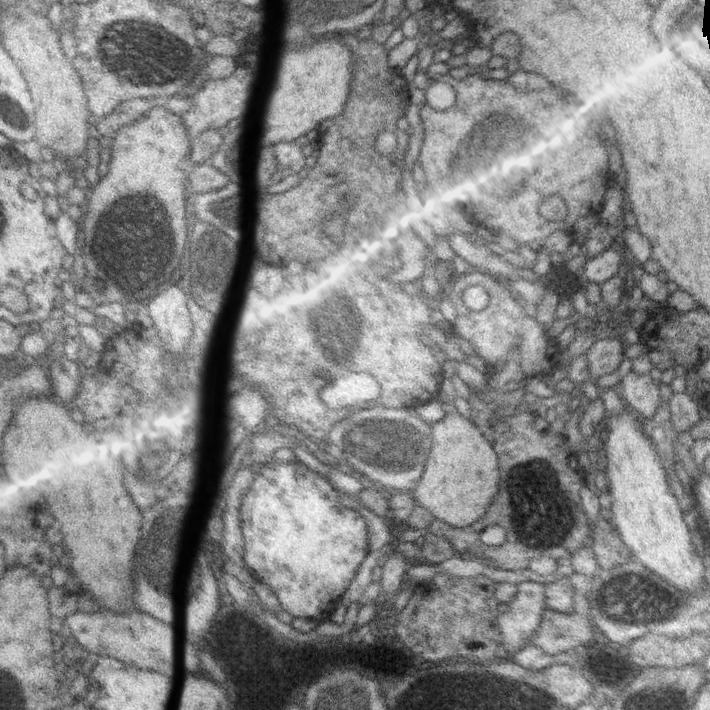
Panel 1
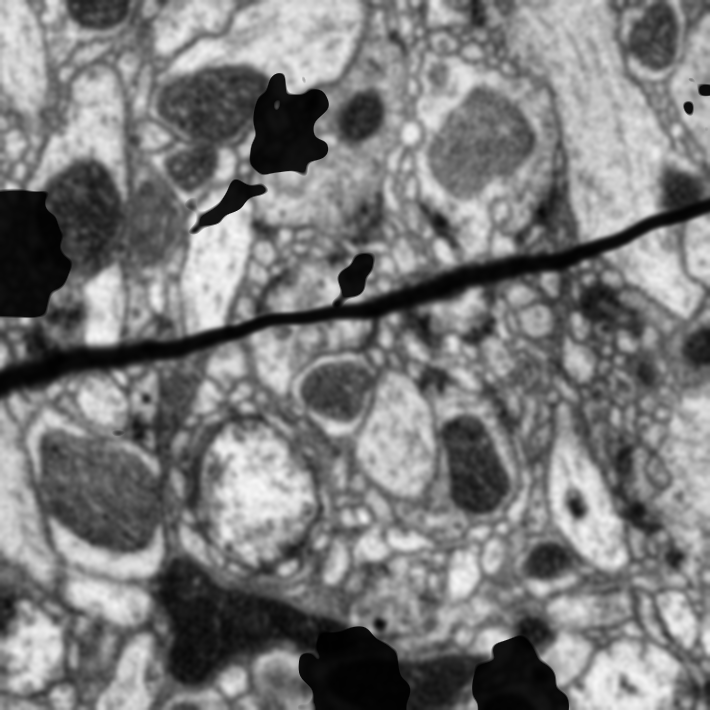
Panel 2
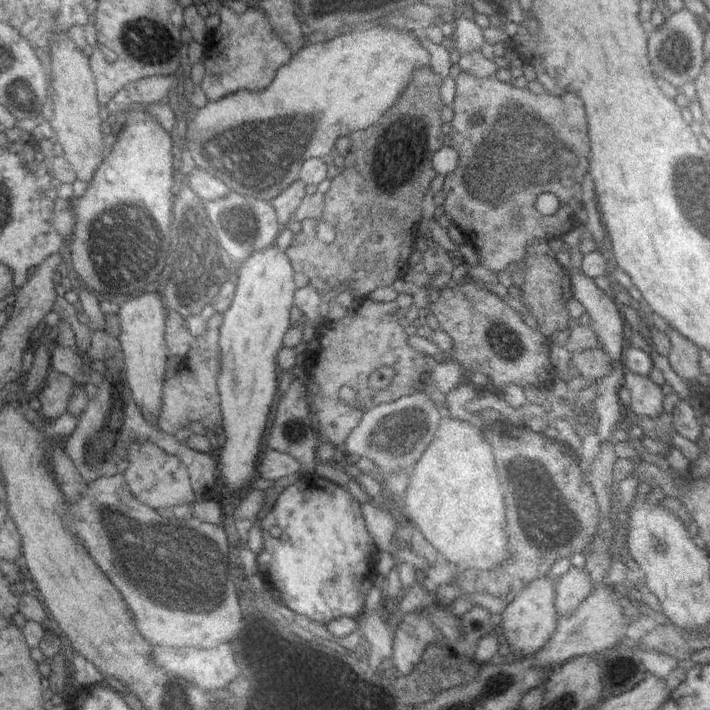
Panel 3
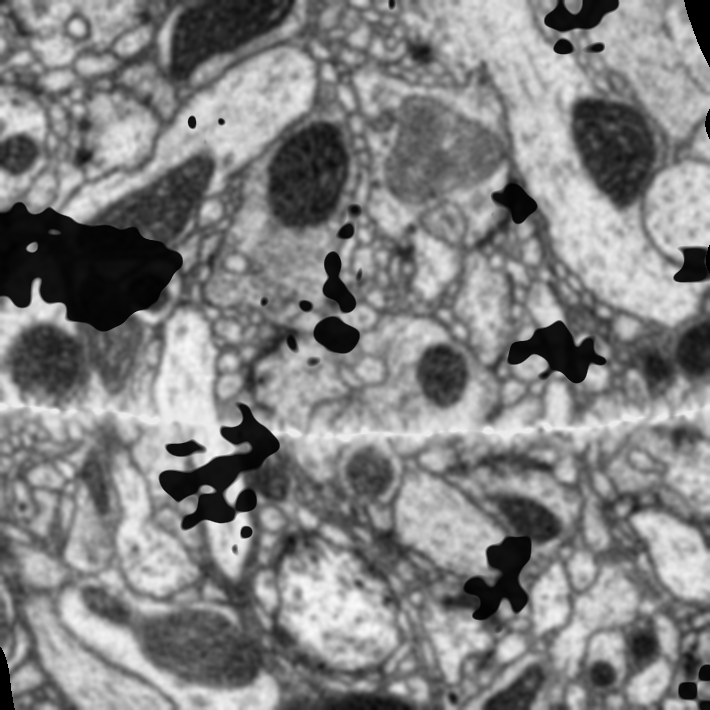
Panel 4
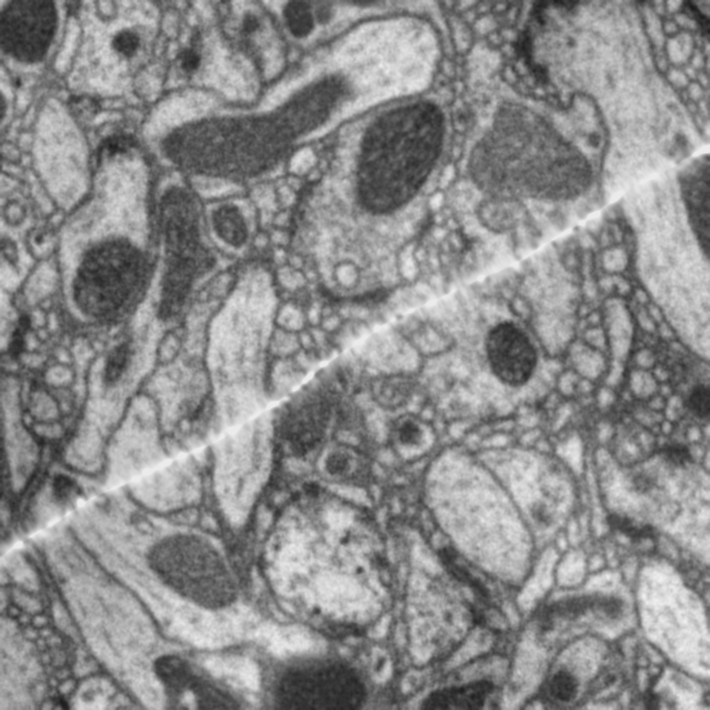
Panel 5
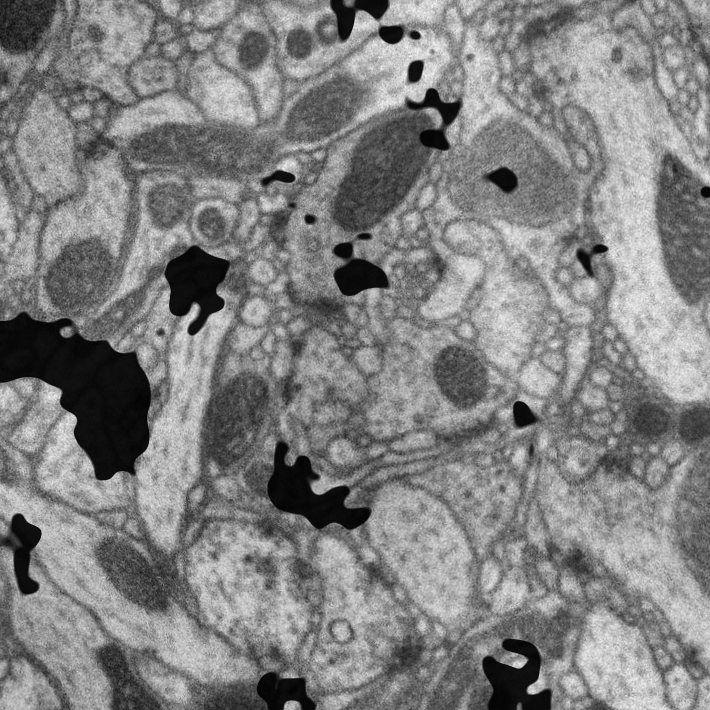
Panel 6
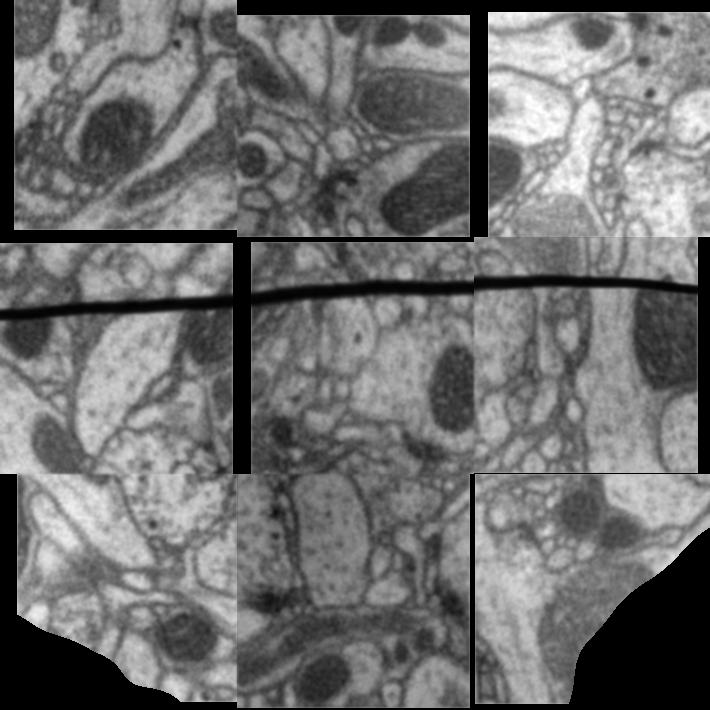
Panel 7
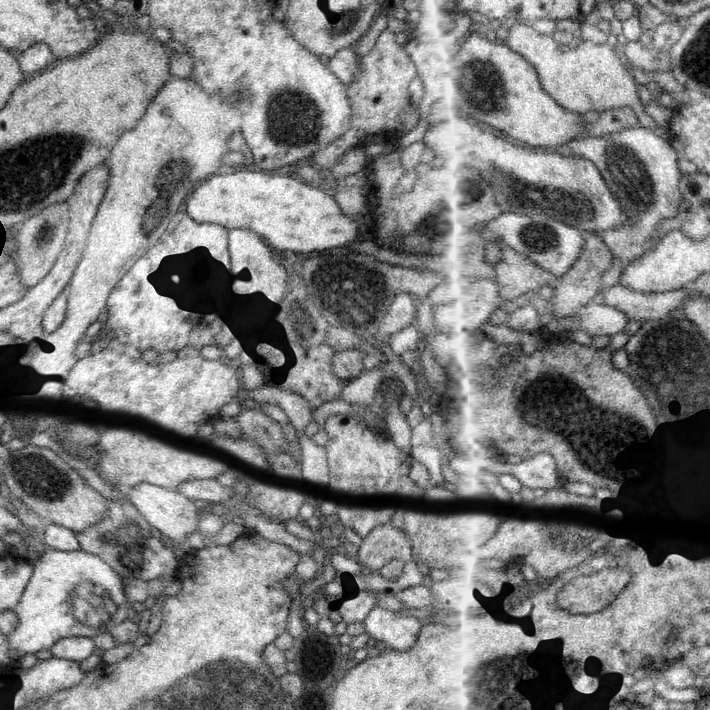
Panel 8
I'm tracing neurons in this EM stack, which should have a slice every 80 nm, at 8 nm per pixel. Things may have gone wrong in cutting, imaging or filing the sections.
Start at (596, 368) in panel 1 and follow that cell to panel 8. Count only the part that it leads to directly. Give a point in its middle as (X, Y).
(383, 544)

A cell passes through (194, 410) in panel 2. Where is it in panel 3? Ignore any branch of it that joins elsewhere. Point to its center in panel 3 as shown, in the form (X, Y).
(275, 465)

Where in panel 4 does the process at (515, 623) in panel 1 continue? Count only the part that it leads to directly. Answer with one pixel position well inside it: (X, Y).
(550, 595)

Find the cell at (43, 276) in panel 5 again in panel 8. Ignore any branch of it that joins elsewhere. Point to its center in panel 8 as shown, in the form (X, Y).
(591, 76)

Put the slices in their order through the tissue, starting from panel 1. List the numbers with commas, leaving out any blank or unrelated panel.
1, 2, 3, 4, 5, 6, 7, 8

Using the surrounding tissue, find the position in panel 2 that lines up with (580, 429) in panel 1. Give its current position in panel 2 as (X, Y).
(521, 394)

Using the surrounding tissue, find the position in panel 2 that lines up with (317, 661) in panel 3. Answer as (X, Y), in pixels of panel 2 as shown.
(252, 607)

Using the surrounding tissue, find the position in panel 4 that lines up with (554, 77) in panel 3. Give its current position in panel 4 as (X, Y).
(453, 63)

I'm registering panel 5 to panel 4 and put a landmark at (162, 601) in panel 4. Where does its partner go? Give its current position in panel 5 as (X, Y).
(162, 510)

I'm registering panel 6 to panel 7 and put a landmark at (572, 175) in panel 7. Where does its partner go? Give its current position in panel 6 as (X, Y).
(487, 101)

